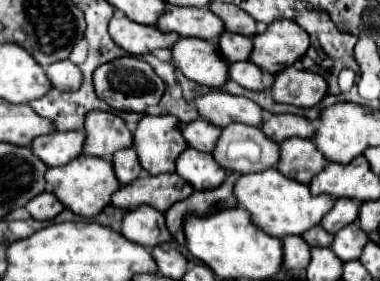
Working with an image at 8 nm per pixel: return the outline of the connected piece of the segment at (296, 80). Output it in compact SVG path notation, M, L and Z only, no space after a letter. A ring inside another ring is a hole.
M287 67L275 75L269 93L277 103L311 107L327 95L327 83L319 73Z

